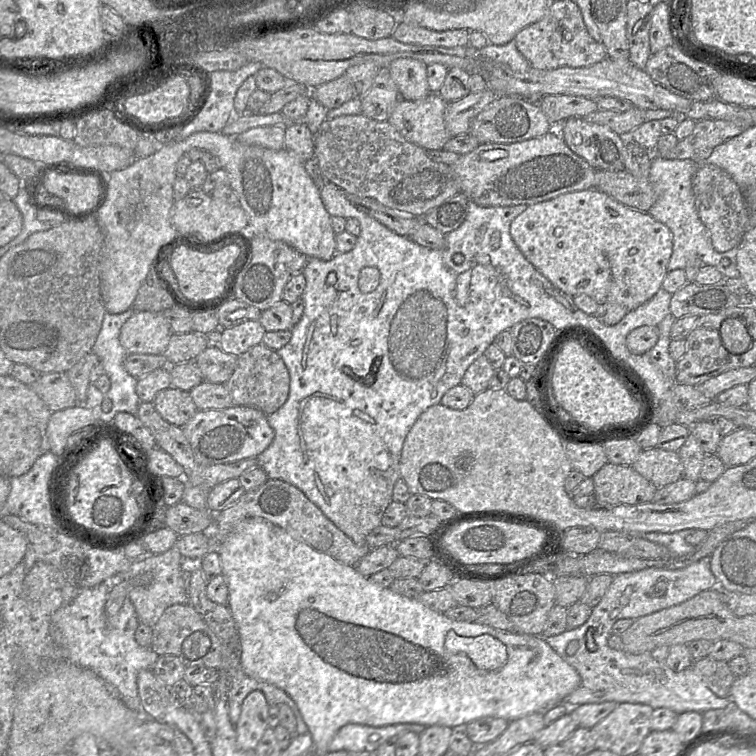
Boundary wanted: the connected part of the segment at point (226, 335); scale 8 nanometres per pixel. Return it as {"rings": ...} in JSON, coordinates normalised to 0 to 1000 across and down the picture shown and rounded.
{"rings":[[[329,423],[303,434],[292,434],[290,459],[299,467],[316,471],[347,454],[351,439],[343,423]]]}

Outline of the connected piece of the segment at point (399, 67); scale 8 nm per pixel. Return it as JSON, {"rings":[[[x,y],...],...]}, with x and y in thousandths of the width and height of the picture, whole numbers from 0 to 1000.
{"rings":[[[528,77],[513,87],[526,120],[536,132],[548,134],[570,124],[565,108],[565,86],[545,77]]]}

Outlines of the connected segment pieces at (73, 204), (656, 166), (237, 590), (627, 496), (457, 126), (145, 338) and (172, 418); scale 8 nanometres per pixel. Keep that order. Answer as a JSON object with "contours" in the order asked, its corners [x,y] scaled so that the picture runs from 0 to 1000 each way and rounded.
{"contours":[[[[69,226],[60,233],[58,246],[66,255],[79,259],[93,278],[110,282],[127,269],[132,239],[122,231]]],[[[865,205],[860,222],[858,241],[866,255],[866,269],[858,276],[857,282],[869,292],[881,298],[890,311],[890,329],[884,348],[884,360],[893,356],[905,356],[910,348],[929,348],[930,352],[947,352],[947,354],[960,368],[978,368],[979,361],[975,354],[974,337],[976,327],[971,327],[960,333],[950,333],[944,329],[940,319],[939,307],[925,288],[919,259],[915,251],[915,237],[923,222],[929,217],[922,217],[913,210],[878,210]]],[[[327,685],[316,690],[287,721],[294,761],[302,775],[300,802],[311,820],[319,845],[320,888],[336,898],[361,905],[376,913],[392,930],[415,980],[417,997],[435,995],[435,984],[450,963],[459,958],[505,962],[545,956],[563,962],[573,959],[603,962],[639,948],[677,954],[692,947],[720,942],[746,929],[769,903],[766,890],[743,872],[718,841],[704,841],[681,835],[667,836],[632,823],[602,821],[571,807],[552,791],[541,791],[493,770],[471,751],[451,745],[439,735],[417,728],[396,716],[376,700],[345,685]]],[[[802,612],[786,630],[791,667],[841,668],[864,663],[869,644],[837,618]]],[[[648,116],[635,122],[622,122],[618,127],[594,135],[587,148],[587,161],[594,180],[620,176],[624,159],[659,126]]],[[[177,411],[159,435],[159,454],[168,468],[217,468],[228,438],[214,413]]],[[[229,512],[209,519],[201,534],[218,557],[234,565],[242,565],[262,544],[250,519]]]]}

